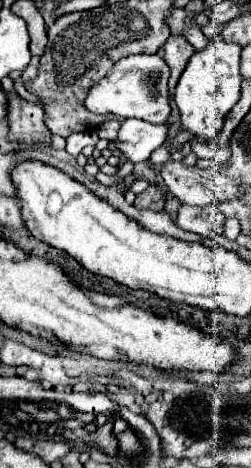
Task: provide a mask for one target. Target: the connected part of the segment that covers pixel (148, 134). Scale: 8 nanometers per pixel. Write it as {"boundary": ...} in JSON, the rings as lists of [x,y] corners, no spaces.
{"boundary":[[[137,118],[121,122],[117,138],[113,140],[117,150],[125,160],[137,164],[149,158],[149,154],[159,148],[167,138],[167,124],[147,124]]]}

